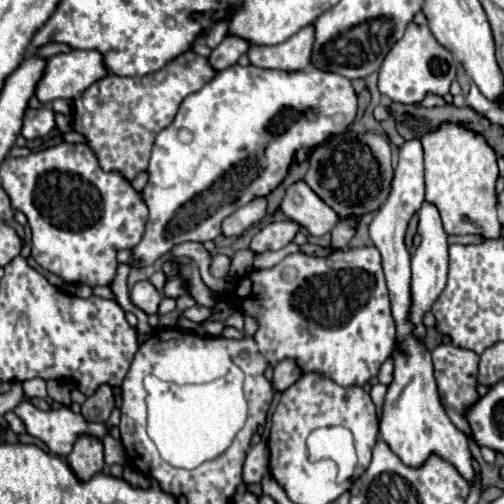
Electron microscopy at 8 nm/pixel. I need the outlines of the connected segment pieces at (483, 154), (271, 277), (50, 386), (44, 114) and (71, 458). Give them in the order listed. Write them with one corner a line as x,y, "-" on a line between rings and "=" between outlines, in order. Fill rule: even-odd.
449,124
449,144
423,144
425,202
435,204
447,234
481,234
499,238
501,222
495,212
497,156
481,136
=
375,246
335,250
325,258
307,256
303,252
289,254
275,268
253,270
241,278
229,300
245,314
257,318
259,330
253,338
271,366
283,358
293,358
303,372
321,372
341,386
363,386
377,376
379,366
395,350
397,324
391,316
391,300
=
49,380
47,382
47,392
49,396
55,400
55,402
61,402
61,404
71,404
71,398
69,398
69,388
57,380
=
49,106
41,108
41,110
35,110
35,108
29,108
25,112
25,118
23,118
23,128
21,128
21,134
25,138
39,138
39,136
45,136
49,134
53,128
55,128
55,118
53,118
53,110
=
83,434
75,446
73,452
67,456
67,464
73,468
73,472
81,478
81,480
89,480
91,476
95,476
97,472
101,472
105,468
105,460
103,460
103,442
95,436

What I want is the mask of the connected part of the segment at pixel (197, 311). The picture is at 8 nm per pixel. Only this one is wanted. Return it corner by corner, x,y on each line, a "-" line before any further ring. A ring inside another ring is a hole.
195,304
193,308
187,308
187,310
183,312
183,316
189,318
189,320
193,320
193,322
205,322
205,320
211,316
211,310
209,310
207,306

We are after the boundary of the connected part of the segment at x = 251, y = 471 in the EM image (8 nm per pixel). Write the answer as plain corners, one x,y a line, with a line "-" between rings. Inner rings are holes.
259,442
247,452
247,460
243,466
243,482
245,484
261,482
265,474
269,474
269,450
265,442

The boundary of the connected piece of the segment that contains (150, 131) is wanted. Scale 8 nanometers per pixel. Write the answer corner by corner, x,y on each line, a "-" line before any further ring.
193,50
177,56
163,70
147,76
123,78
109,74
87,88
75,102
73,130
87,138
87,146
95,152
95,158
105,172
117,172
133,182
139,172
147,170
155,136
171,124
179,104
213,80
217,70
211,62
191,52

